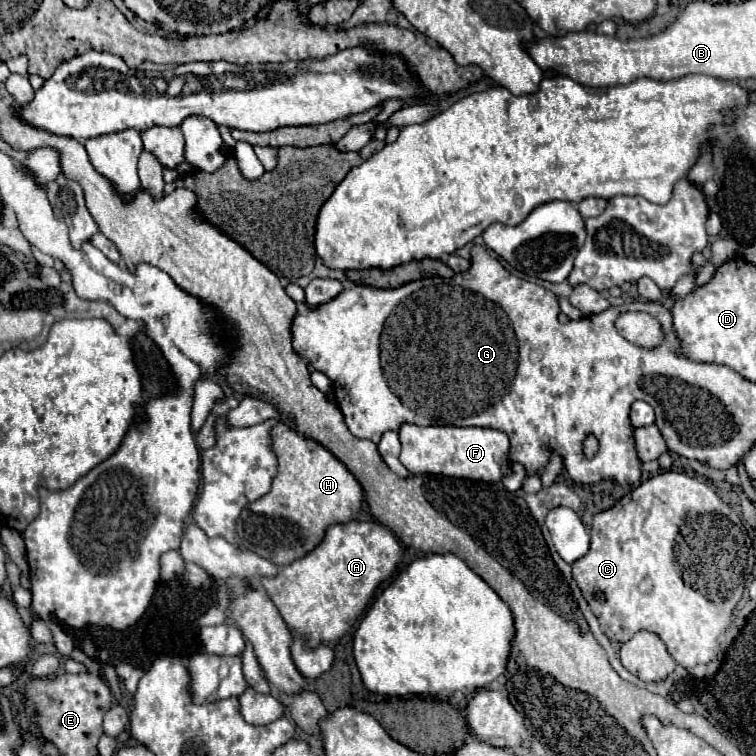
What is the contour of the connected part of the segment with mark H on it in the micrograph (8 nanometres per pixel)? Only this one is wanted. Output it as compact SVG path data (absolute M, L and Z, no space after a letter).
M282 420L272 430L272 448L278 456L278 474L272 490L242 510L238 542L276 566L286 566L312 552L330 526L352 522L362 508L364 490L326 446L298 434Z

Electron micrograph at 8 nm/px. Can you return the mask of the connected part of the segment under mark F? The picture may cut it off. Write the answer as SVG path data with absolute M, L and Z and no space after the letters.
M402 424L398 428L398 436L402 442L400 462L412 474L442 474L452 478L470 478L470 480L484 480L484 482L498 482L508 472L508 436L494 428L460 428L460 426L416 426L416 424Z

